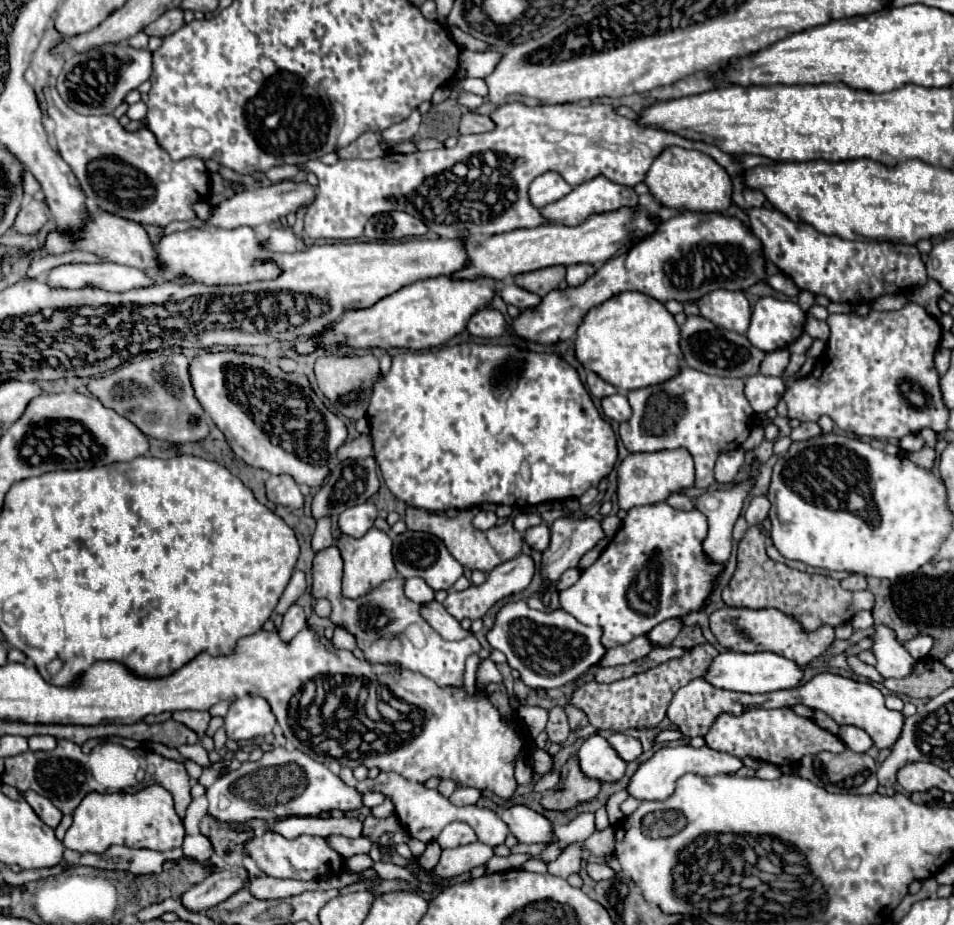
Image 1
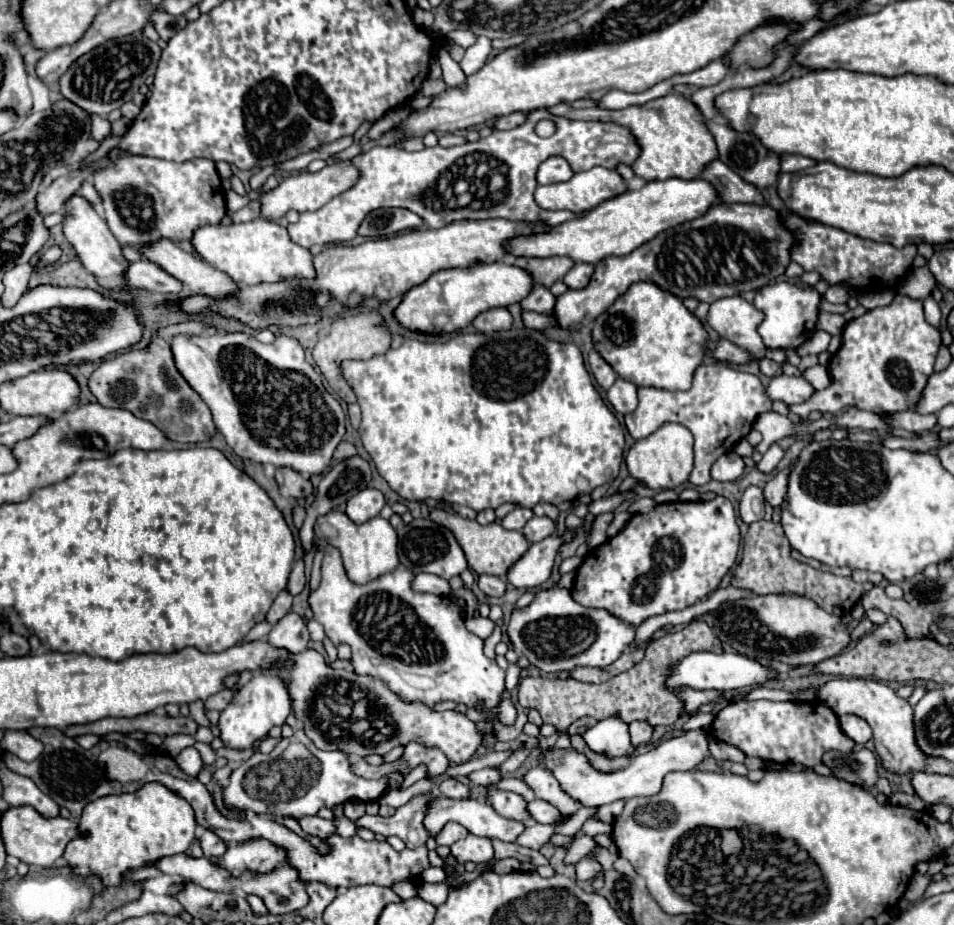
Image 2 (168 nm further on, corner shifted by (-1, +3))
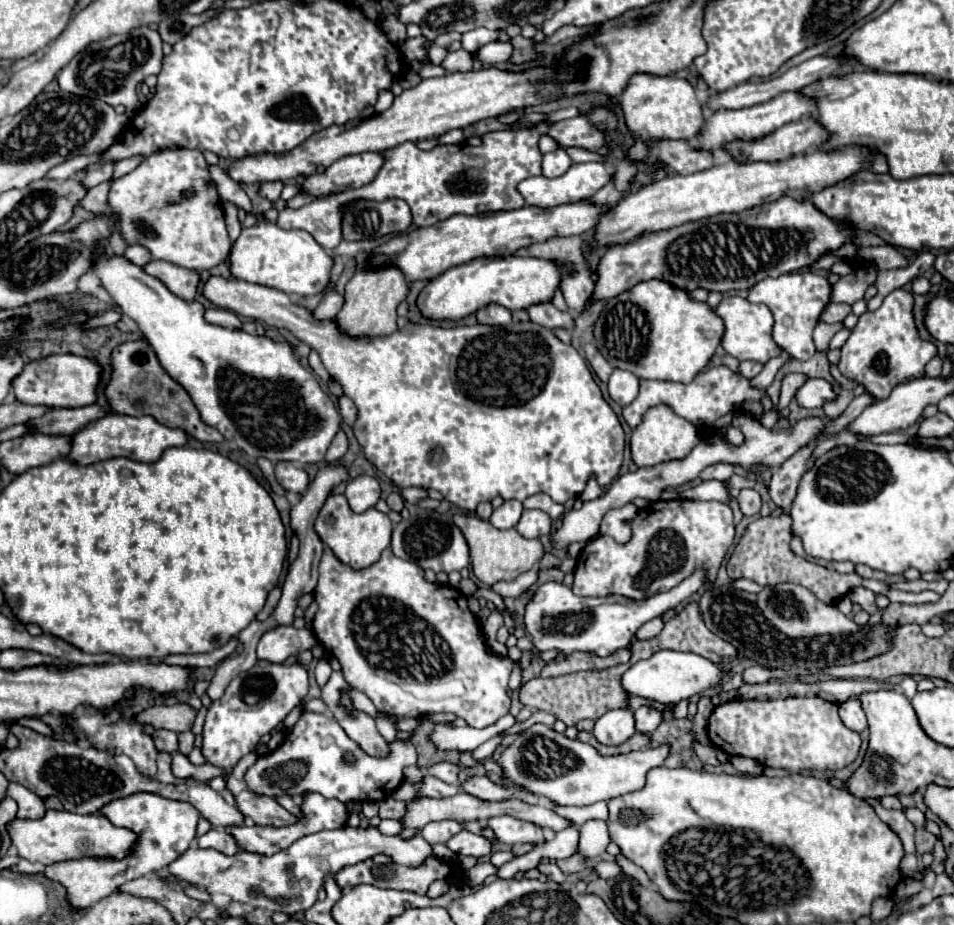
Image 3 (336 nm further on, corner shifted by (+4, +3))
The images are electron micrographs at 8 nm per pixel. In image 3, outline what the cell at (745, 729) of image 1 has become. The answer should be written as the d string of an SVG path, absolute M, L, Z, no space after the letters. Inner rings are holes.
M793 696L793 698L777 698L777 700L731 700L715 706L707 726L711 744L721 748L729 756L747 756L757 760L763 766L789 770L789 772L809 772L809 770L839 770L851 764L857 758L861 736L845 728L837 714L837 704L823 700L819 696Z

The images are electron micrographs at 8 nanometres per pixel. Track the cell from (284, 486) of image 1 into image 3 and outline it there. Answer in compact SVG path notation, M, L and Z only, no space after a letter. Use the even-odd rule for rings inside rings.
M277 462L277 466L275 466L275 478L277 478L277 482L279 482L285 490L297 492L297 494L305 492L307 486L309 486L309 476L307 476L307 472L305 472L303 468L293 466L291 462Z

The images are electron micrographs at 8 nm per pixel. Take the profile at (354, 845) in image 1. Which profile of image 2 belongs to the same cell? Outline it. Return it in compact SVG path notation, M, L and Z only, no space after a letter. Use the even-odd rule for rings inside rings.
M304 816L298 820L304 834L306 836L322 836L322 838L328 838L328 836L334 836L336 834L336 824L334 820L324 820L320 816Z

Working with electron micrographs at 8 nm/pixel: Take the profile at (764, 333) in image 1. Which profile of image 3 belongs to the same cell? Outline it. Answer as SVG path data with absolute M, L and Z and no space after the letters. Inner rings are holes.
M791 272L781 274L777 278L765 278L757 282L747 296L749 302L763 302L769 306L769 310L775 316L773 326L773 340L779 344L781 350L785 350L789 356L797 360L809 360L817 350L813 344L813 328L825 310L825 306L831 300L831 284L827 276L815 274L815 272Z

